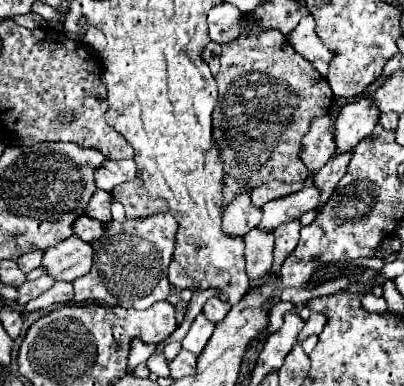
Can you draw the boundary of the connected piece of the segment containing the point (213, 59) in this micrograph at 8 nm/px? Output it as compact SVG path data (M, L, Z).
M209 42L207 48L203 48L203 60L211 68L213 76L219 72L219 54L221 54L221 46L215 42Z

